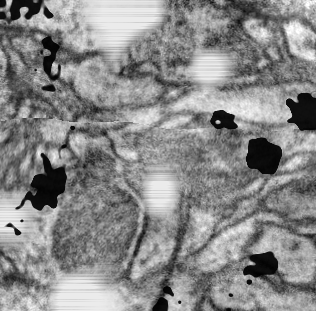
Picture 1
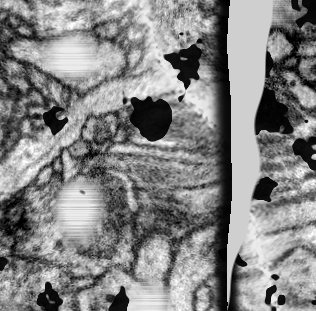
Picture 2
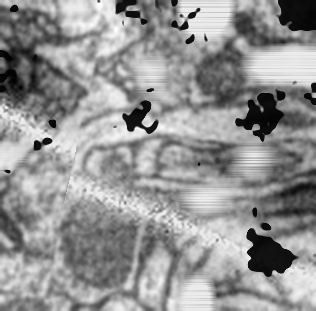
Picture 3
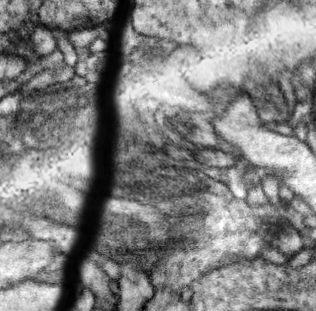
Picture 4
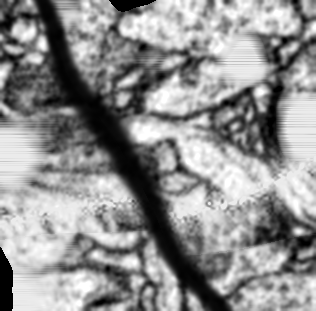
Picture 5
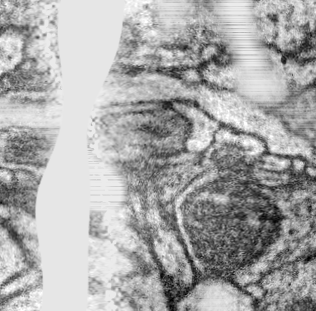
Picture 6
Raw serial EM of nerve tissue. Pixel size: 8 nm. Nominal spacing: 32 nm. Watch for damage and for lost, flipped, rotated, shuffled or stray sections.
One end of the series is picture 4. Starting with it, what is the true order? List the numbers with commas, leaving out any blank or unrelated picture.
4, 5, 2, 3, 6, 1

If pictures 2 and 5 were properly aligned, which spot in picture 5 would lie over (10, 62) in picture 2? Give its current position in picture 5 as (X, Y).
(266, 84)

